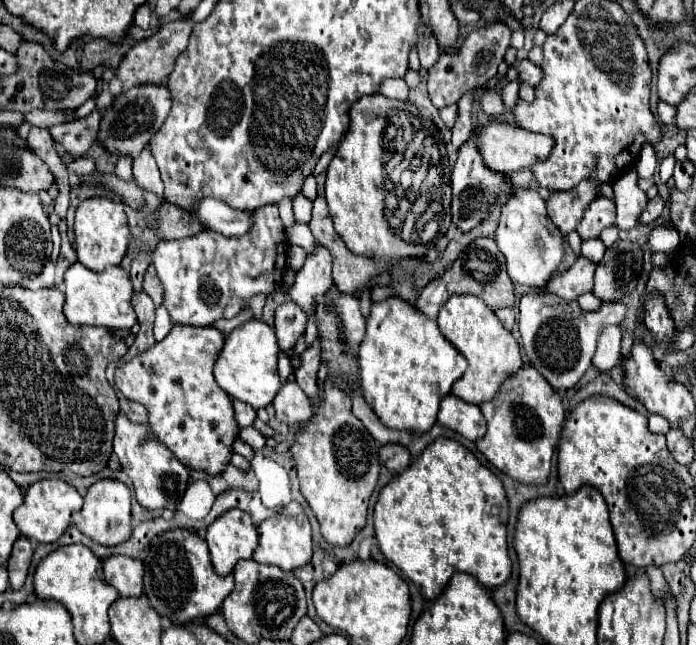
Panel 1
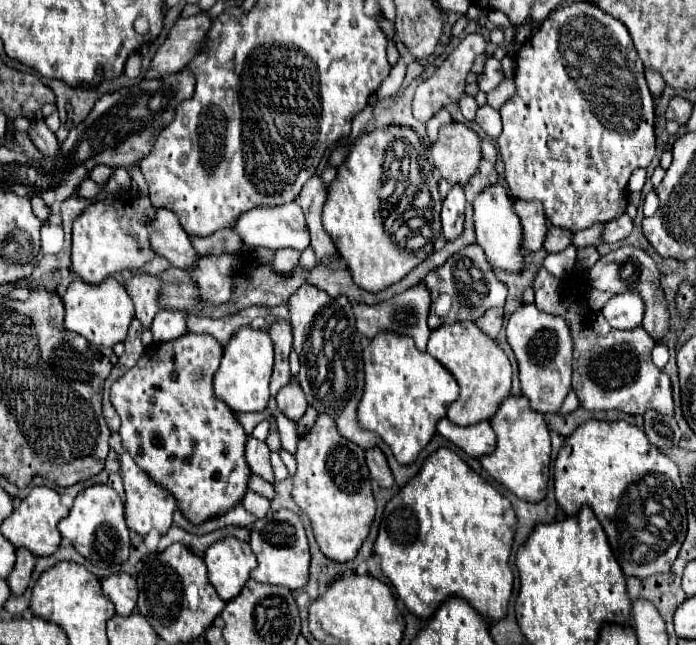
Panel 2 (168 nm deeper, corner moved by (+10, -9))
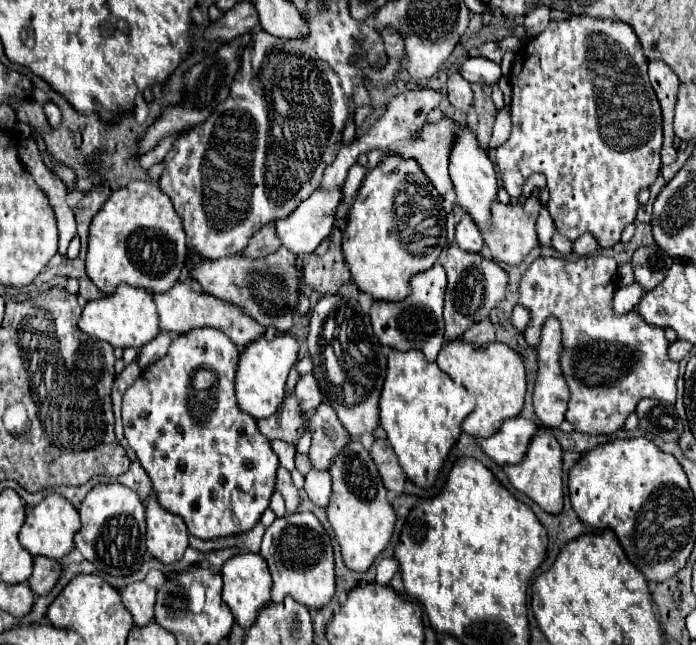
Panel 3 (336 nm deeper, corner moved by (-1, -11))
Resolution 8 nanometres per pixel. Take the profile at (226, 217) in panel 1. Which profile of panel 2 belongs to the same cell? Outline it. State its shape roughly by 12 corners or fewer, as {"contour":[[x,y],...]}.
{"contour":[[297,202],[253,208],[231,226],[247,248],[309,246]]}

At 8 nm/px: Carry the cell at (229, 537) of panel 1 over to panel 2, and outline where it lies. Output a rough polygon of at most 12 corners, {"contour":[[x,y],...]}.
{"contour":[[239,538],[205,550],[209,582],[225,602],[257,566]]}

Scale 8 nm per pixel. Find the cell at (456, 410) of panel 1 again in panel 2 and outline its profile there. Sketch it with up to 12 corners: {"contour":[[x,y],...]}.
{"contour":[[447,418],[437,432],[475,458],[495,450],[489,420],[457,426]]}

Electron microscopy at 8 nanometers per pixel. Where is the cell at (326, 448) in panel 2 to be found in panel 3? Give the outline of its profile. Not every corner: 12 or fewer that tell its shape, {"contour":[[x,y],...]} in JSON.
{"contour":[[360,442],[330,468],[326,508],[346,566],[364,572],[396,512]]}

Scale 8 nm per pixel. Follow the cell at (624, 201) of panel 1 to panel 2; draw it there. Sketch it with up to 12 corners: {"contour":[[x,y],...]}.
{"contour":[[593,224],[575,232],[573,246],[599,246],[605,224]]}

